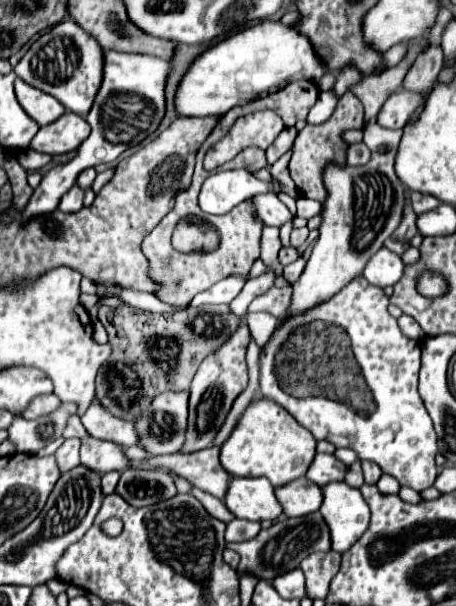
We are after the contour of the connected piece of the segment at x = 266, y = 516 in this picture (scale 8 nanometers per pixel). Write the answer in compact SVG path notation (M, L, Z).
M234 478L224 504L236 518L254 522L276 520L282 514L274 486L266 478Z

